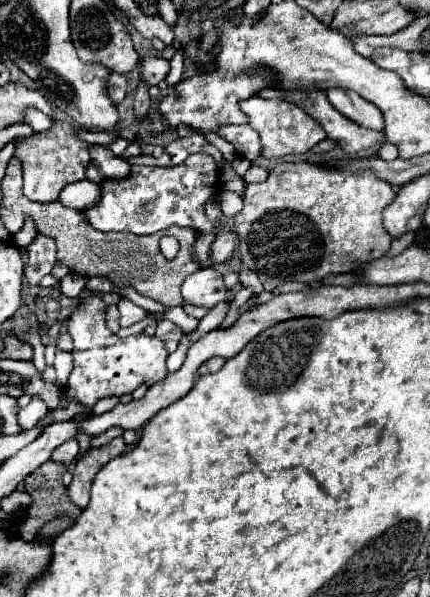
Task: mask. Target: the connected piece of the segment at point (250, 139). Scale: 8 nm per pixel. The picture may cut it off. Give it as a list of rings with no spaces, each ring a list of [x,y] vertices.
[[[221,126],[217,134],[223,136],[227,142],[231,142],[239,156],[251,162],[255,162],[261,156],[259,134],[251,126]]]

